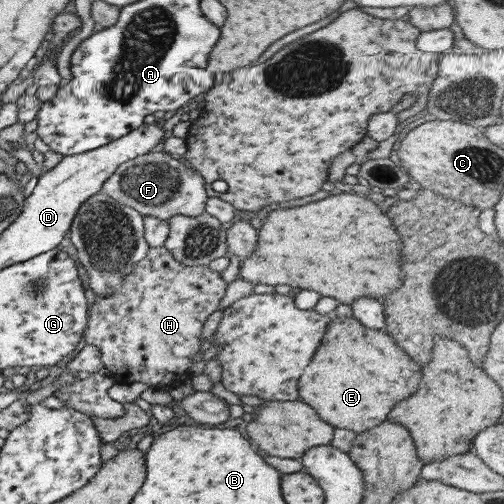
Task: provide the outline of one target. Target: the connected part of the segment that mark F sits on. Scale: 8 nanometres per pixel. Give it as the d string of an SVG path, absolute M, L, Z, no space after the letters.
M159 151L145 153L120 164L103 182L100 192L119 204L136 210L141 216L167 221L175 214L195 218L203 213L208 198L204 187L204 178L201 178L196 170L186 168L180 158L174 159L171 155Z

